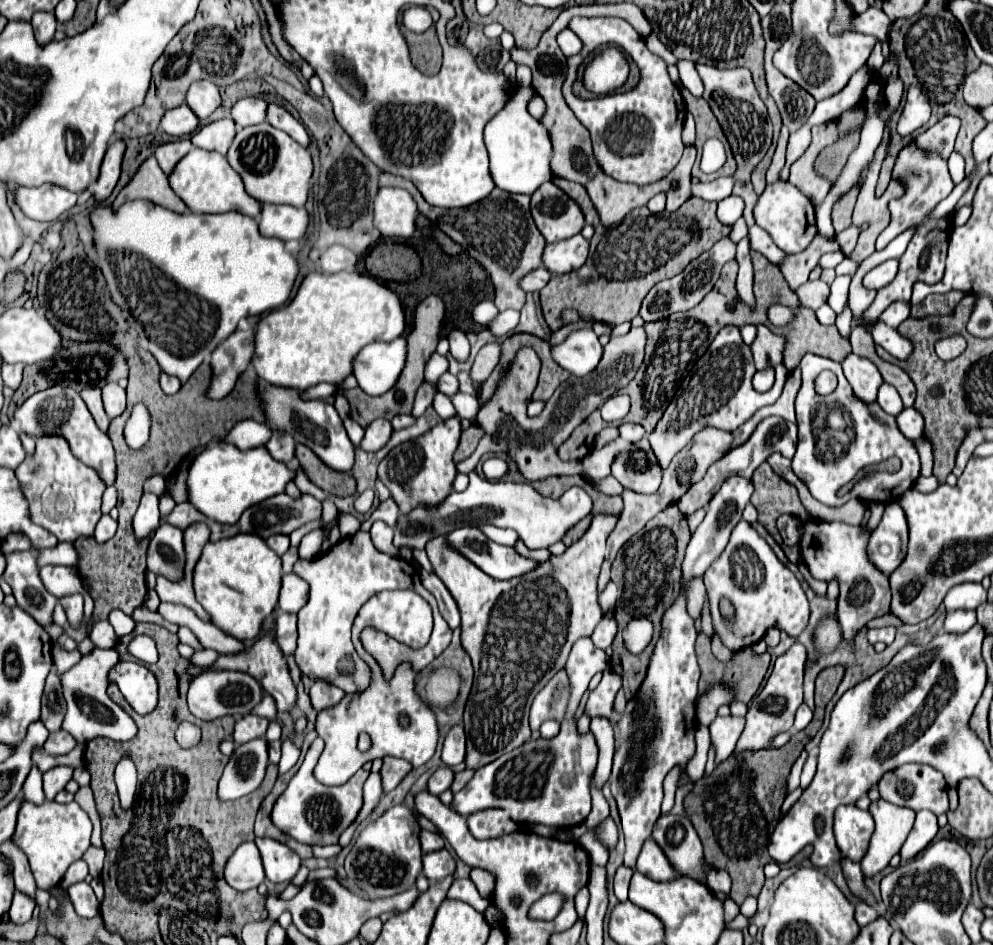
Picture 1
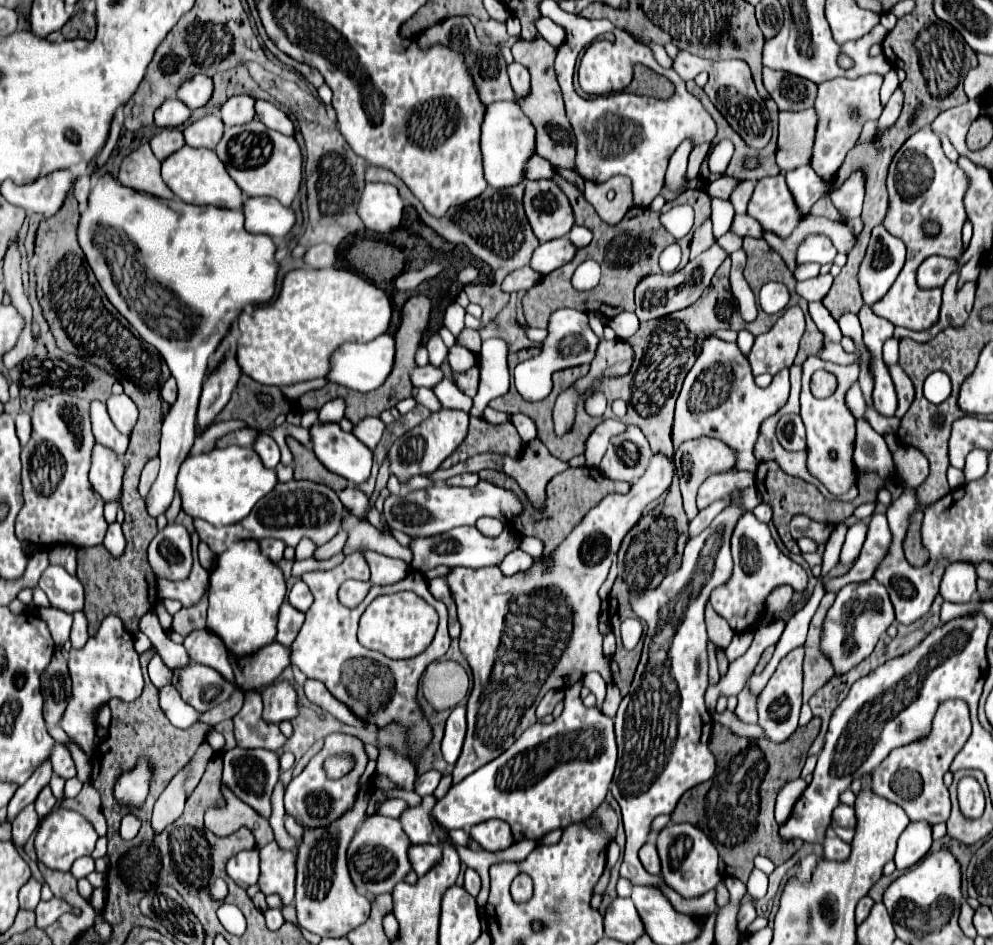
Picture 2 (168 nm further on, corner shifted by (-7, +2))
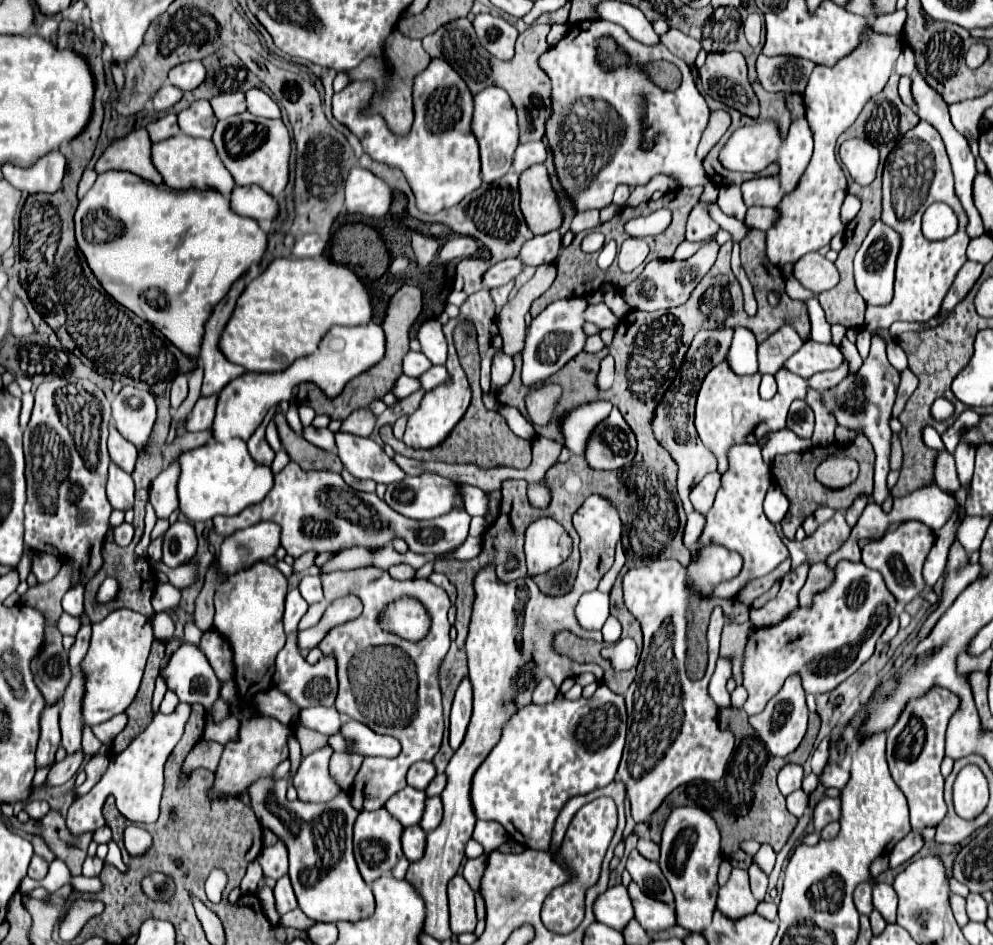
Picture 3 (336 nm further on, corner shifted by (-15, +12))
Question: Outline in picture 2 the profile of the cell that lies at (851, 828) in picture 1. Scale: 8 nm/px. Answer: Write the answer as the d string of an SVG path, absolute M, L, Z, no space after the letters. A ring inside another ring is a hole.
M839 804L839 806L833 810L831 828L833 828L833 832L835 832L841 840L851 842L851 838L853 838L853 834L855 834L855 810L853 810L853 806Z

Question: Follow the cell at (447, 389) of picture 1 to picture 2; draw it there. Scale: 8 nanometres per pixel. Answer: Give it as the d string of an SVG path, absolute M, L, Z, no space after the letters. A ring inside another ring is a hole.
M417 366L409 372L409 378L411 378L413 386L431 388L431 386L435 386L435 382L439 382L439 378L443 378L443 372L435 366L423 366L423 368Z

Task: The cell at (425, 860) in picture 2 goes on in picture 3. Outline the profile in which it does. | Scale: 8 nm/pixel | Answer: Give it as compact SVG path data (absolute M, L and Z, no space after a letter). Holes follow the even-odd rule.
M411 826L411 828L403 830L401 844L403 844L405 856L411 862L415 862L415 860L419 860L419 856L423 856L423 844L425 842L427 842L427 834L423 830L419 830L419 826Z

